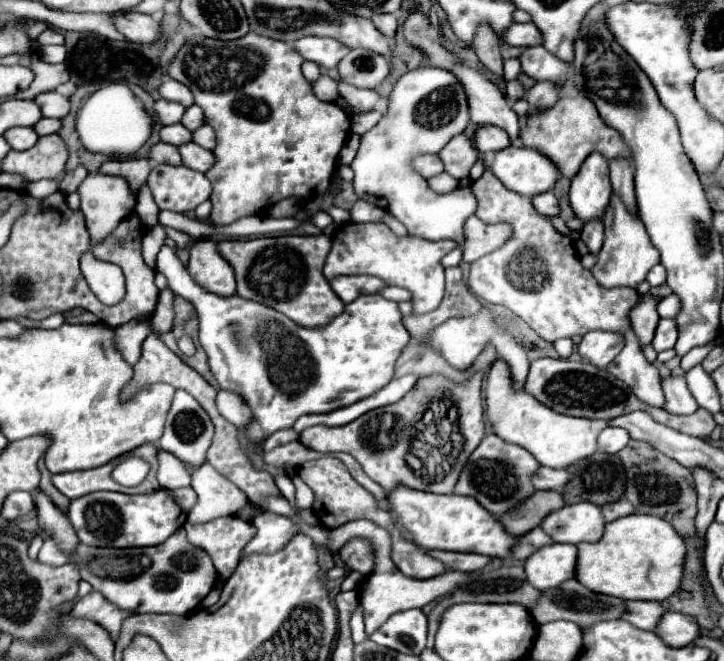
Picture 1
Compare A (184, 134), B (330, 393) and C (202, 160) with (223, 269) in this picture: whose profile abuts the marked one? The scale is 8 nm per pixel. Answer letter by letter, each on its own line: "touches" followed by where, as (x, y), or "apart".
A: apart
B: touches (204, 288)
C: apart

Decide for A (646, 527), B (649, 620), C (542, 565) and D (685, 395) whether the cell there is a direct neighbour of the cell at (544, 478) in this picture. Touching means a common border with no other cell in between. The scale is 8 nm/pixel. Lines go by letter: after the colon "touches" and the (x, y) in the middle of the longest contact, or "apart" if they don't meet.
A: apart
B: apart
C: apart
D: apart

